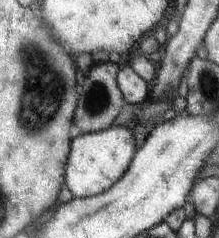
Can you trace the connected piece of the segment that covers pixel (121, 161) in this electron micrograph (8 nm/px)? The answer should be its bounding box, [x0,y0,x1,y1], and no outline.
[67,126,140,198]

